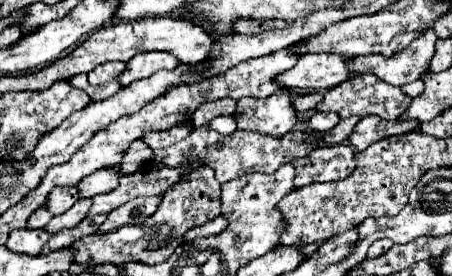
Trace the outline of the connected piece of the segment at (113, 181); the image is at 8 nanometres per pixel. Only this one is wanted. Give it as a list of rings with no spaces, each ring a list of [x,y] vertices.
[[[103,168],[103,170],[95,170],[95,174],[85,176],[77,184],[77,190],[79,190],[81,198],[93,198],[97,194],[105,194],[105,192],[115,190],[117,184],[119,184],[119,176],[115,174],[115,170]]]

